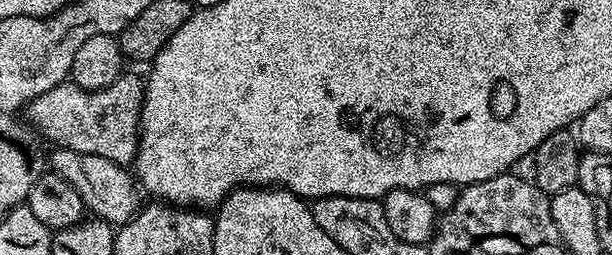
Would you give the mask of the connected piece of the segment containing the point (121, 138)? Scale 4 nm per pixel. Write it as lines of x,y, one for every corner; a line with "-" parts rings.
129,72
121,73
114,83
99,90
85,90
67,80
32,99
24,115
35,126
33,129
55,147
104,156
104,160
129,167
138,154
143,97
143,79

